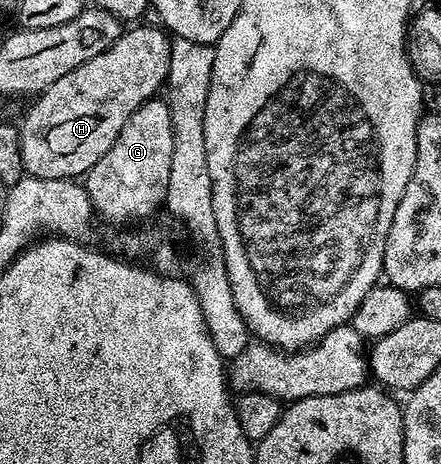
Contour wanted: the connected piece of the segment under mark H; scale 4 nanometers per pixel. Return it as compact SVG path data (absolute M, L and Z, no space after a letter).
M157 24L126 29L106 51L80 64L37 94L32 99L33 107L26 112L25 119L19 122L24 173L30 178L74 180L88 174L92 166L103 160L103 152L115 144L115 136L123 132L123 124L131 120L131 112L135 112L135 108L149 101L164 87L171 64L170 41L170 35Z

